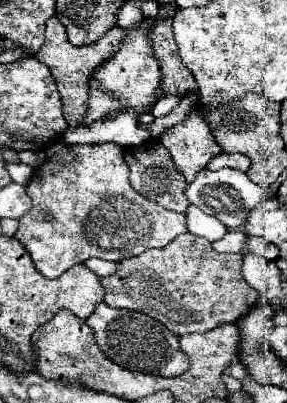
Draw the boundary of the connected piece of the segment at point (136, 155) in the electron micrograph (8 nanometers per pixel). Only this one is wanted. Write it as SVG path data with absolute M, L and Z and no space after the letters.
M148 139L146 143L142 143L138 147L126 147L124 149L124 157L126 157L126 163L130 167L130 183L132 183L132 187L140 195L144 195L150 201L160 203L162 207L168 207L172 211L178 211L178 213L184 213L188 209L190 201L184 195L186 179L174 167L168 149L164 149L164 145L160 145L158 139Z

